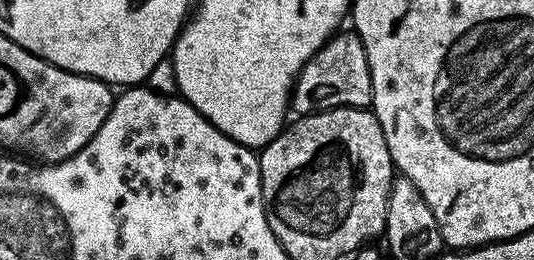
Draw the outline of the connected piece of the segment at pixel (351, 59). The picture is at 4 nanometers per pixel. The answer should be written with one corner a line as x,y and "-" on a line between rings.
341,31
327,40
310,58
310,62
302,66
296,85
292,87
290,108
293,113
309,116
331,108
368,108
371,105
372,83
366,50
355,31
347,31

